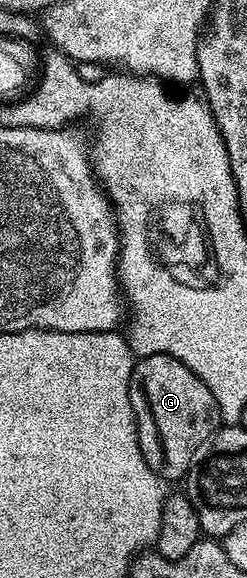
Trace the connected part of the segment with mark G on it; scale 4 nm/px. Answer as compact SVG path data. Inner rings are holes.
M152 354L135 359L134 373L130 375L130 405L138 427L142 457L148 466L152 466L155 474L166 482L189 474L190 467L199 463L220 427L212 390L208 390L208 386L204 386L204 382L200 382L200 378L196 378L188 366L184 366L184 362L168 354Z

